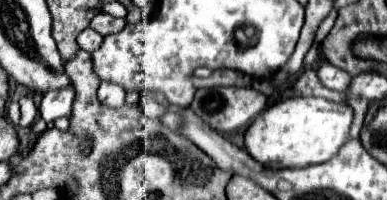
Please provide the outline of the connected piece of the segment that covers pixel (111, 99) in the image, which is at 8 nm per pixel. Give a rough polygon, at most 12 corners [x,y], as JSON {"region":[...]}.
{"region":[[102,82],[98,100],[110,108],[124,106],[126,92]]}

